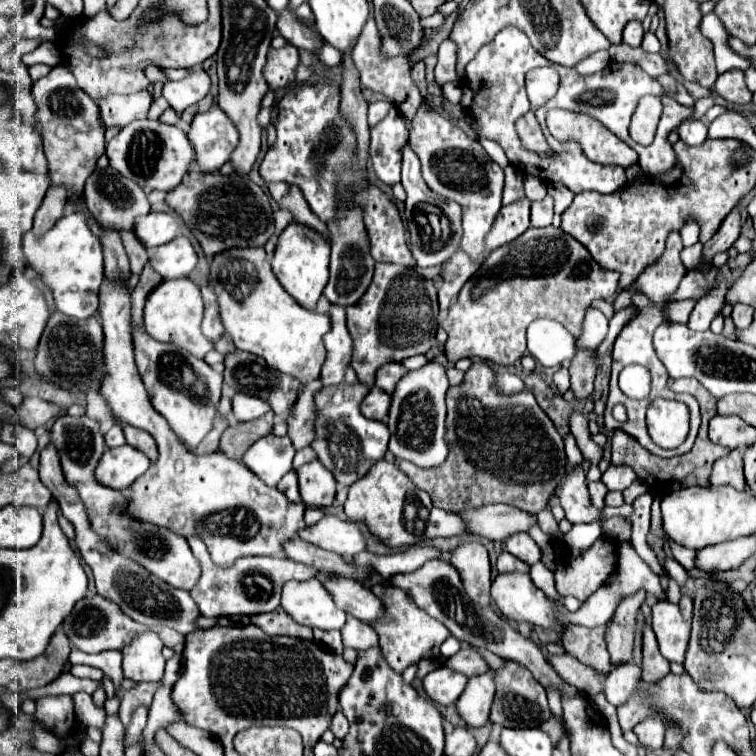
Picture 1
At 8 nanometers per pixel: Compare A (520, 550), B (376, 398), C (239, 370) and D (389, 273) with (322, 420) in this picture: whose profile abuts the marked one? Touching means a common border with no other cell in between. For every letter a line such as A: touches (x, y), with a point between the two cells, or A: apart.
A: apart
B: touches (363, 414)
C: apart
D: touches (365, 383)

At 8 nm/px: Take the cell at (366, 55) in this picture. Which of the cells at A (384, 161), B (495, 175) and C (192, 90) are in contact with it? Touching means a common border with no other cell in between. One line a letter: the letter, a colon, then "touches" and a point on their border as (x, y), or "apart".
A: touches (402, 117)
B: touches (415, 115)
C: apart

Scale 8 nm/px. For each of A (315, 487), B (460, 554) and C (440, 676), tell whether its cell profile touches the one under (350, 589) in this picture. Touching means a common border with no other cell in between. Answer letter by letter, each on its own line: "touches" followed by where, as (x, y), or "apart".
A: apart
B: apart
C: apart

